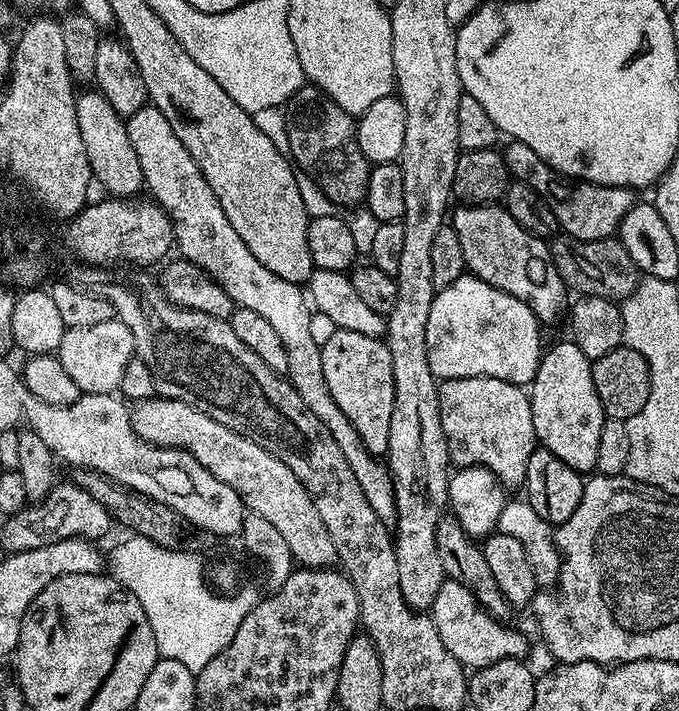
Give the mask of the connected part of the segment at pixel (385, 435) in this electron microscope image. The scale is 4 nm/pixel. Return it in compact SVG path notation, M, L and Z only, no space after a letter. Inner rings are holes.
M339 329L333 336L323 341L322 374L330 390L330 398L350 418L354 430L362 438L366 450L374 456L383 457L390 442L390 418L394 409L394 375L390 350L385 341L378 337Z

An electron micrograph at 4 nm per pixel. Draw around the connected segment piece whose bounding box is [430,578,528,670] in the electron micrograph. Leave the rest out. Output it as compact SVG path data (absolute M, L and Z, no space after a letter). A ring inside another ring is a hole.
M445 579L432 603L430 615L446 650L463 664L465 669L485 668L499 660L519 660L527 657L528 640L490 615L461 583Z

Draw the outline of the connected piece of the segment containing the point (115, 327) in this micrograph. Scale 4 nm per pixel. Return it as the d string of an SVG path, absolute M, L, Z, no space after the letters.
M113 318L98 325L69 328L64 333L58 349L58 355L66 374L74 378L81 393L112 394L122 382L122 370L126 370L126 362L134 359L132 347L138 344L137 338L122 321Z

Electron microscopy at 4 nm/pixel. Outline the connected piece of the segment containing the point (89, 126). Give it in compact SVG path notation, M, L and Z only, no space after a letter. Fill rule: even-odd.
M98 90L81 91L76 98L76 117L78 130L82 134L82 142L86 146L86 158L92 167L92 174L97 185L105 188L112 198L132 198L139 188L145 187L142 166L138 162L138 154L134 154L134 146L128 137L128 126L125 117L116 113L114 106L106 102L106 98Z

